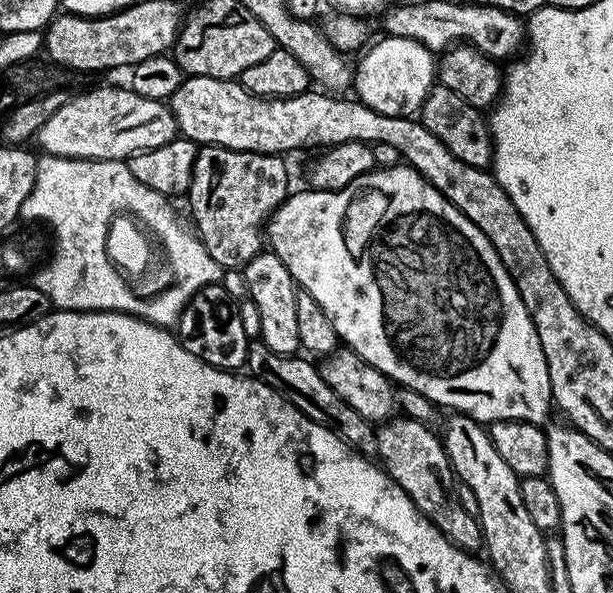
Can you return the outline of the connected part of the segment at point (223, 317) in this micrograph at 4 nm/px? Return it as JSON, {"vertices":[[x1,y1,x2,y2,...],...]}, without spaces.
{"vertices":[[208,284,187,300,176,321,176,335,184,350,196,354,196,358,208,362,213,368,238,370,246,363,248,341,237,311,226,309,220,289,218,284]]}

